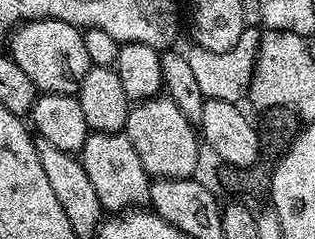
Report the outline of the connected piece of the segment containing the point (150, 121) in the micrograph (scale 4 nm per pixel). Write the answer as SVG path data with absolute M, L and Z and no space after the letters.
M159 93L153 99L144 99L135 102L130 108L124 133L128 141L132 141L132 149L136 149L136 154L140 156L140 165L144 165L147 175L151 180L155 179L189 179L195 174L198 167L198 143L200 147L200 135L195 124L180 113L180 105L172 101L169 95Z

